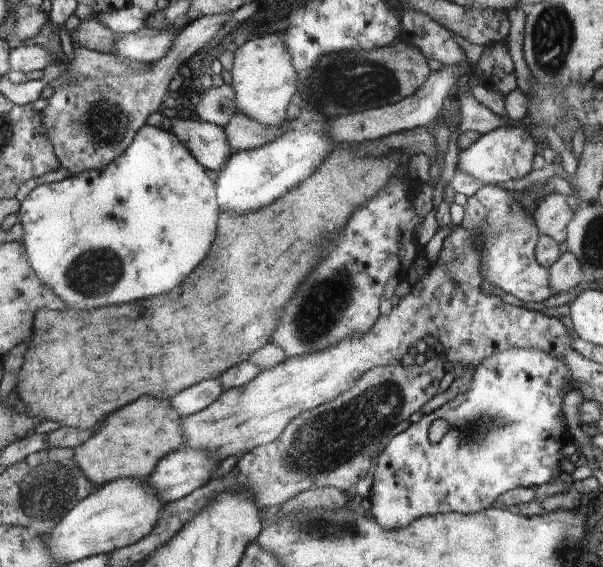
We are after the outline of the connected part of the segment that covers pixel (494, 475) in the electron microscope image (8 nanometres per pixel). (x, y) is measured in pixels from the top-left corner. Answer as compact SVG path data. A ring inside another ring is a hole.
M506 349L506 351L498 351L496 355L490 355L484 359L475 370L472 371L472 382L470 388L464 392L456 395L454 399L443 404L431 413L424 414L424 417L416 423L411 423L409 427L406 427L404 431L390 439L390 443L380 452L376 471L374 472L373 484L370 492L370 498L367 502L367 512L372 518L380 525L384 527L406 527L408 523L414 523L416 519L427 515L446 514L446 513L460 513L460 514L476 514L480 511L488 510L492 508L496 499L504 493L504 491L510 491L510 489L516 489L516 487L538 487L538 485L546 485L550 483L551 479L556 479L558 473L560 473L560 467L562 467L562 449L564 449L564 435L566 435L566 423L564 423L564 417L562 417L562 401L564 401L564 395L570 387L570 369L556 357L548 355L548 353L542 353L540 349ZM436 419L444 419L450 429L446 431L446 435L438 441L438 443L431 443L428 439L428 429L430 424Z

